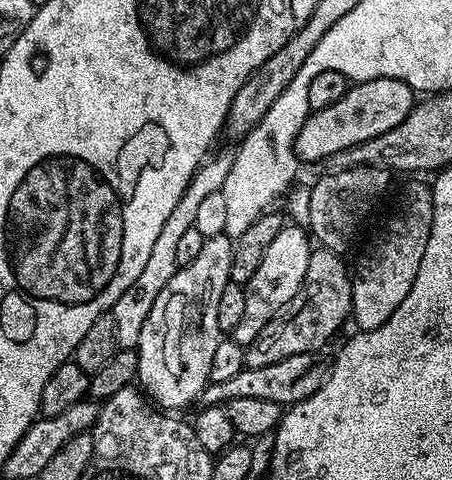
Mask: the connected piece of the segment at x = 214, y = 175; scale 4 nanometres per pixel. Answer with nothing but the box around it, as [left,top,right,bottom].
[109,149,234,350]

